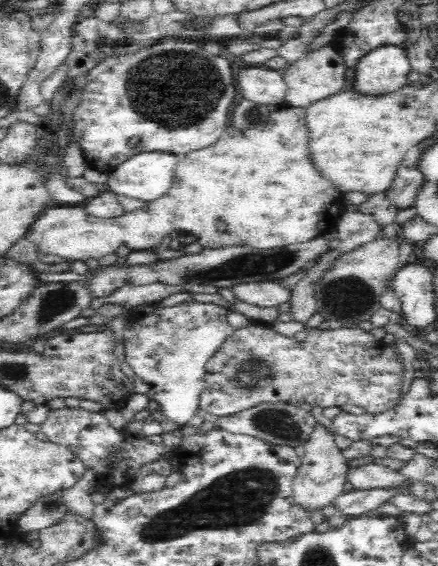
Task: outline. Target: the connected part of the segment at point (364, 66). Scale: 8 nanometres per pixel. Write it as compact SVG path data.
M379 46L358 61L353 86L364 94L391 93L408 83L412 69L404 46Z

